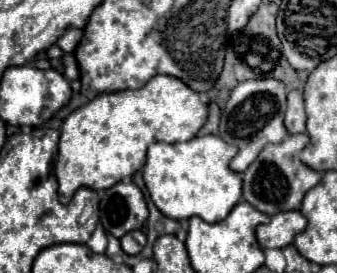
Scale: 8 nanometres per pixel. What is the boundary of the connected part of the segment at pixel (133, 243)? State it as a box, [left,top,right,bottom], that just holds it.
[121,230,147,256]

